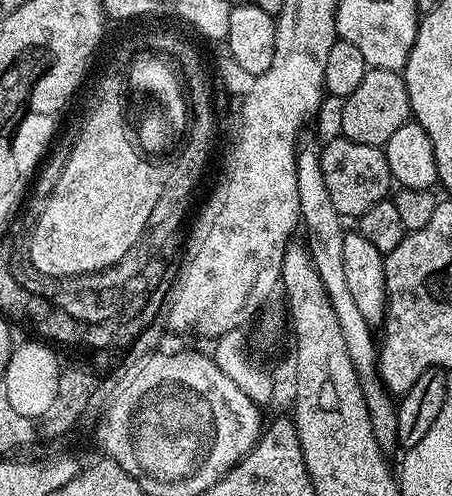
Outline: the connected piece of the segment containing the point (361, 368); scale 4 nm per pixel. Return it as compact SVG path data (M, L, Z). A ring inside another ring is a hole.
M301 149L297 153L296 171L300 197L300 222L302 230L308 233L308 242L306 241L308 257L311 258L312 266L322 280L322 288L326 288L326 296L330 296L330 308L334 308L334 316L338 316L338 324L346 340L346 353L350 355L356 374L364 387L364 399L366 408L370 412L370 424L374 424L374 440L378 440L381 450L391 452L398 446L397 403L378 377L378 342L377 339L372 339L374 327L362 316L346 284L346 271L342 264L342 240L346 233L345 219L330 201L330 191L326 189L326 180L322 180L320 159L315 149L313 151Z

